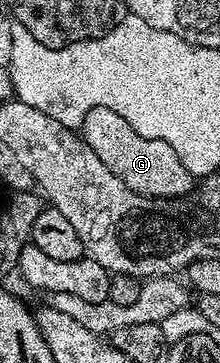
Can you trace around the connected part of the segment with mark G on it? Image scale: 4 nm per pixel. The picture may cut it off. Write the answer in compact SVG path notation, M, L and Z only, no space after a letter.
M93 107L87 112L81 136L93 155L97 155L97 159L101 159L101 163L105 163L105 167L109 167L109 171L113 171L113 175L125 183L125 187L137 191L137 195L183 197L193 188L191 172L185 163L181 163L181 159L177 159L177 151L173 151L169 143L149 139L133 131L133 127L129 127L129 123L125 123L117 111L109 111L109 107Z

